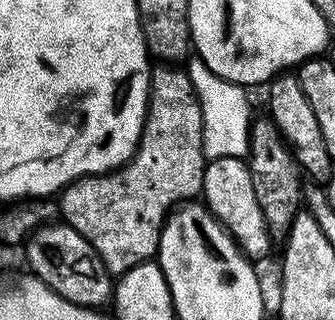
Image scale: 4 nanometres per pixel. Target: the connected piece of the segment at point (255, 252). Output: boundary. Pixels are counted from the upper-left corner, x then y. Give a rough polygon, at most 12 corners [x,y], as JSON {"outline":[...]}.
{"outline":[[205,165],[204,203],[249,258],[271,250],[249,165]]}

